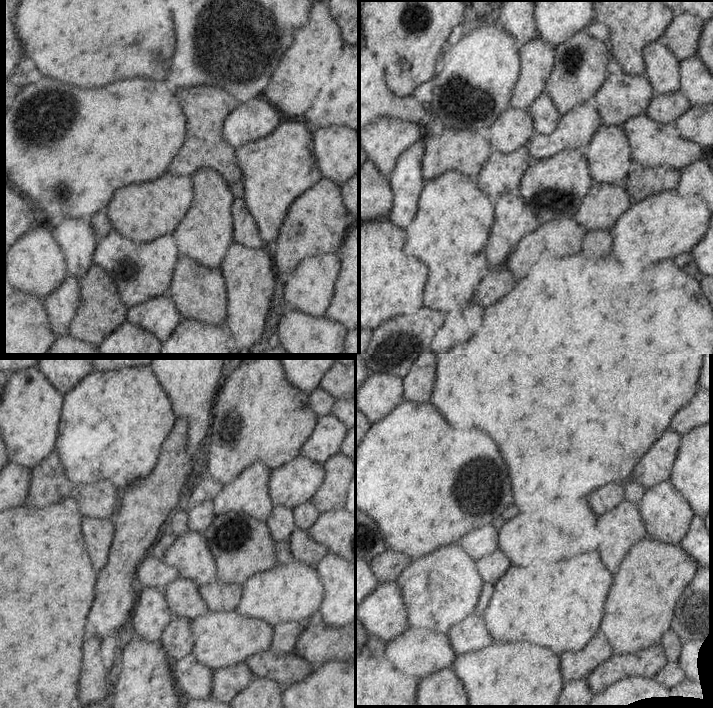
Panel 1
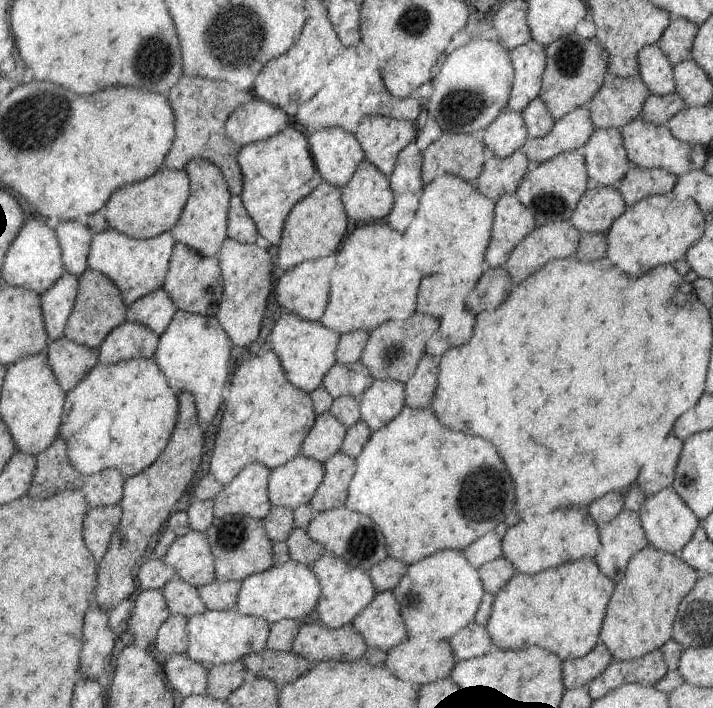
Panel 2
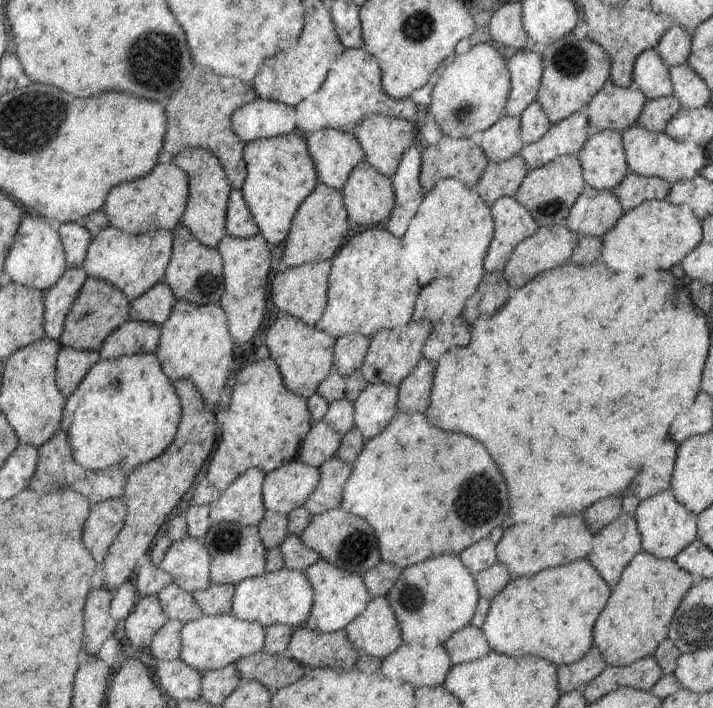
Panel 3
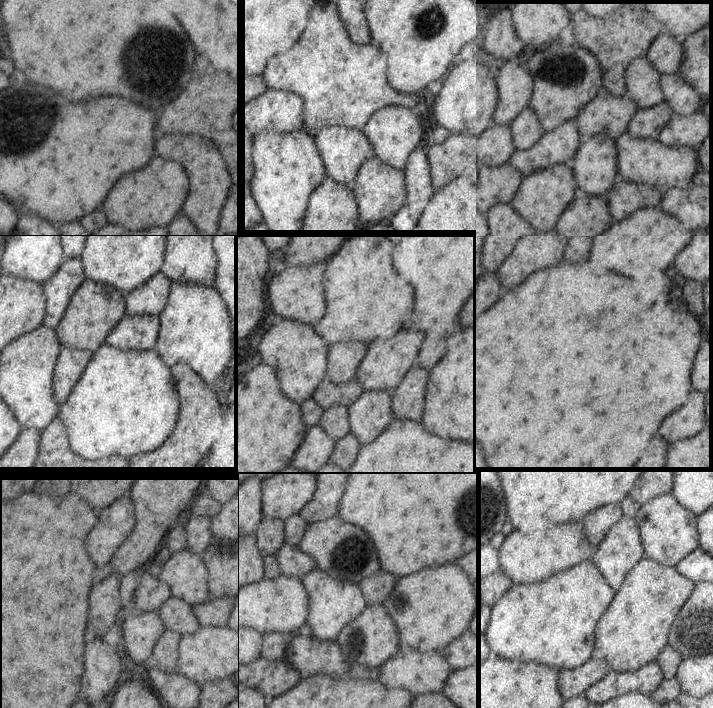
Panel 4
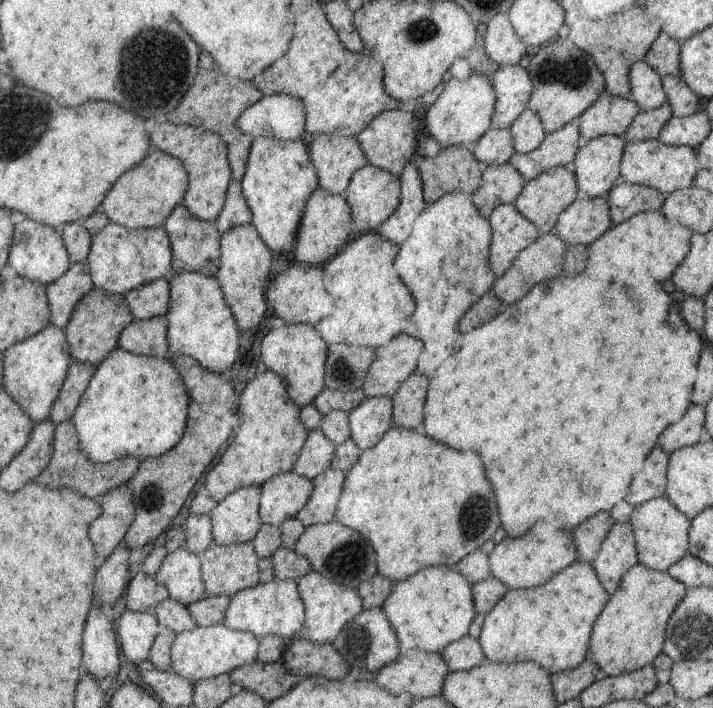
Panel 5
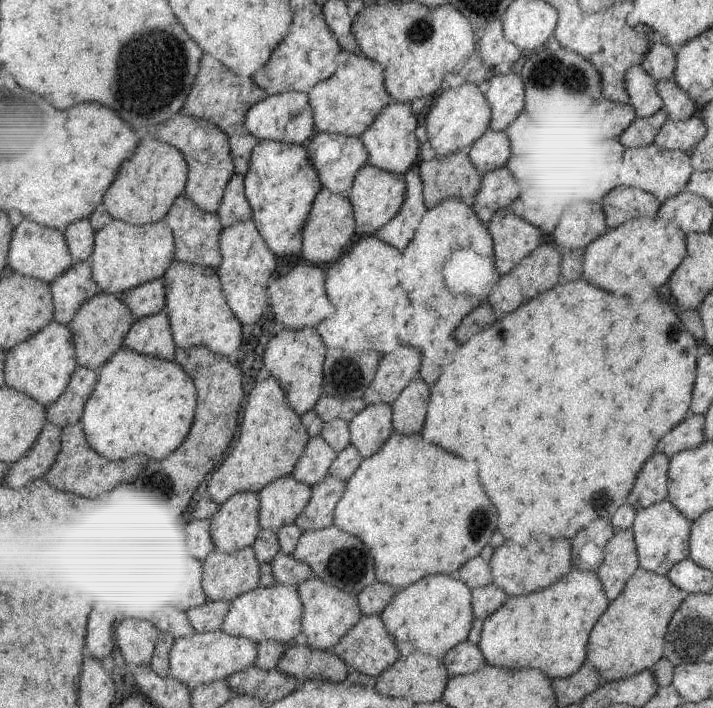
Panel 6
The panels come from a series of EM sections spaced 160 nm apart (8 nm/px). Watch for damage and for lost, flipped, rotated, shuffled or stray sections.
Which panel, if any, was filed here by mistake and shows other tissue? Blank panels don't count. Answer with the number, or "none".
none

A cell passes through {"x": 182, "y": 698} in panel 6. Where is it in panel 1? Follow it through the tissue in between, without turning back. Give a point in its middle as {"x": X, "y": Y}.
{"x": 195, "y": 681}

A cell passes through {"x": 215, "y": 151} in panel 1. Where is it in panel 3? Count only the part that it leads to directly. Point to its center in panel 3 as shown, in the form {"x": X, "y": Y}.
{"x": 199, "y": 117}

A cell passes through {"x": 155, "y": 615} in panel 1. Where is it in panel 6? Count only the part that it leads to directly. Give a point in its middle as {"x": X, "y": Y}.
{"x": 138, "y": 638}

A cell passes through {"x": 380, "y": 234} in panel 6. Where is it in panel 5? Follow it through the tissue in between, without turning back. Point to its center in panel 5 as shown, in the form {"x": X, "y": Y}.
{"x": 396, "y": 229}

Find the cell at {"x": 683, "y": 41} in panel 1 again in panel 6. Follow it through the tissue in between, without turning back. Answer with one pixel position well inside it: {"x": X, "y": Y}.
{"x": 660, "y": 63}

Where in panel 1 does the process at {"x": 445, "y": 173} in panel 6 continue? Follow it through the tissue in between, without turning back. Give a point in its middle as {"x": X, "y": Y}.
{"x": 464, "y": 151}

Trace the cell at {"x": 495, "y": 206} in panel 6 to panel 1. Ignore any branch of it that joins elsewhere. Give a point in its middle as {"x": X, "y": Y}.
{"x": 503, "y": 173}

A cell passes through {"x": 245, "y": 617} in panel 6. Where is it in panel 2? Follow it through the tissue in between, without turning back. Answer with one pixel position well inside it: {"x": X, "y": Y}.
{"x": 287, "y": 592}

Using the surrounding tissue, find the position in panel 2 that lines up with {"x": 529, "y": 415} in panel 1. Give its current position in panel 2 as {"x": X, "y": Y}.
{"x": 534, "y": 418}

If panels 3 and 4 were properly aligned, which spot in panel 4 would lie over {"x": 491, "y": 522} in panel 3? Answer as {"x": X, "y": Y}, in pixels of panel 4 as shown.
{"x": 496, "y": 522}

